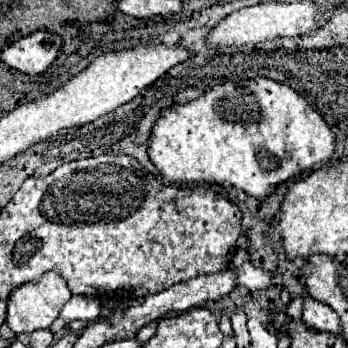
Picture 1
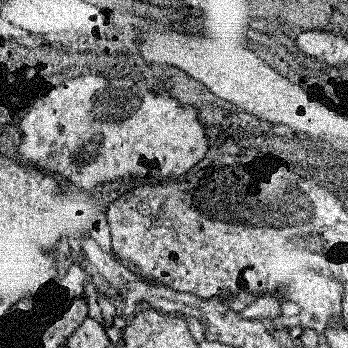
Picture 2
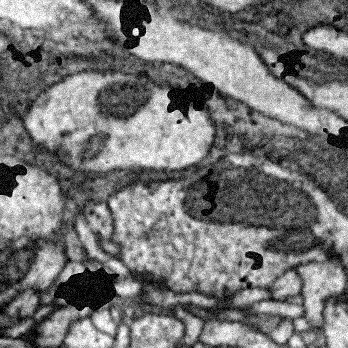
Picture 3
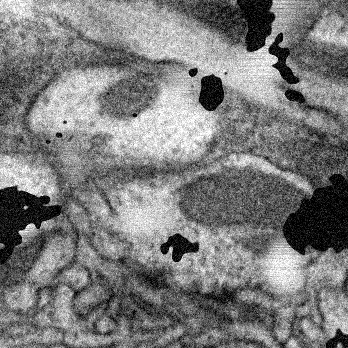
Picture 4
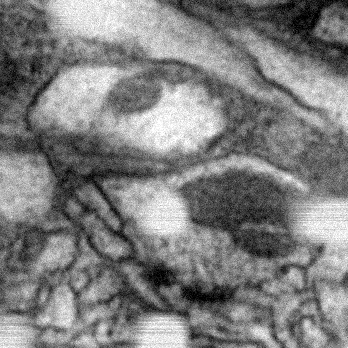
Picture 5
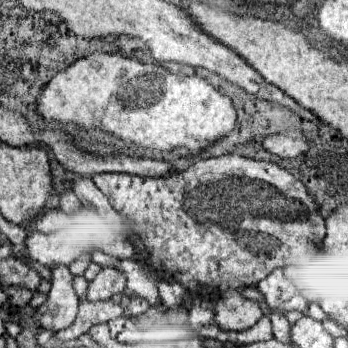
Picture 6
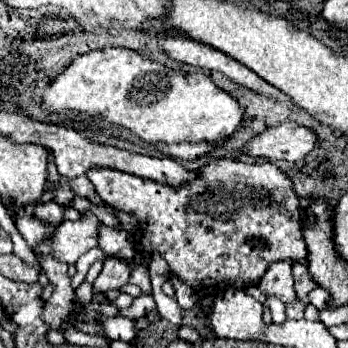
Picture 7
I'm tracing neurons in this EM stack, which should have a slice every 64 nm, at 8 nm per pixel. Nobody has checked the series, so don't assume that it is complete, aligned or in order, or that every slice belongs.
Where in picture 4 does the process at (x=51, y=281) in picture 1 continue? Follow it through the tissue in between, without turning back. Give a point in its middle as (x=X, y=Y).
(x=331, y=271)

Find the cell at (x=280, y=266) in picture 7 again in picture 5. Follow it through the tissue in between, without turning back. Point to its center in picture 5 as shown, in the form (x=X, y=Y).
(x=288, y=304)

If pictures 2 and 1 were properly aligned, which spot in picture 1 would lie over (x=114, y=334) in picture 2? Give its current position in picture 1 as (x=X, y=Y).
(x=233, y=334)

